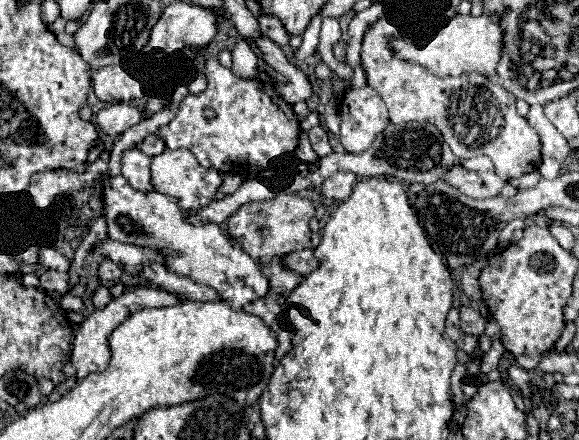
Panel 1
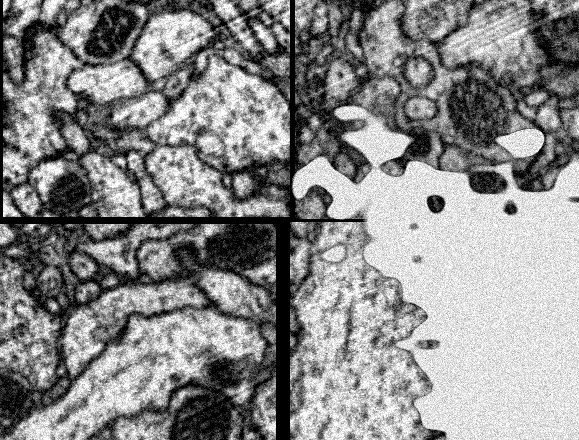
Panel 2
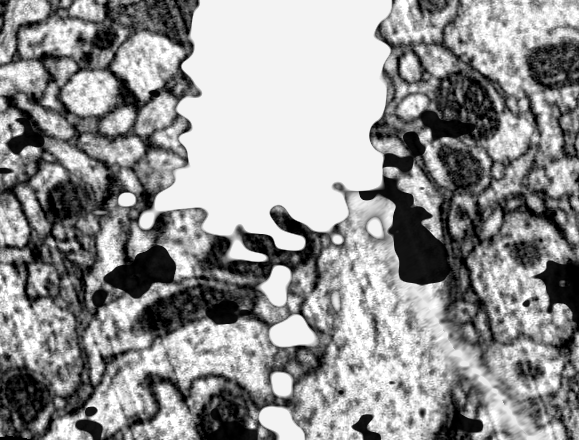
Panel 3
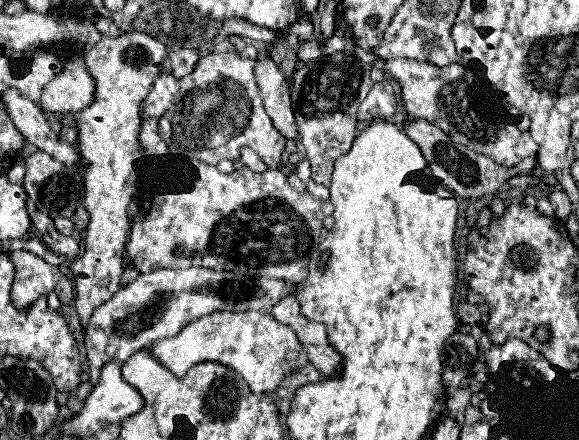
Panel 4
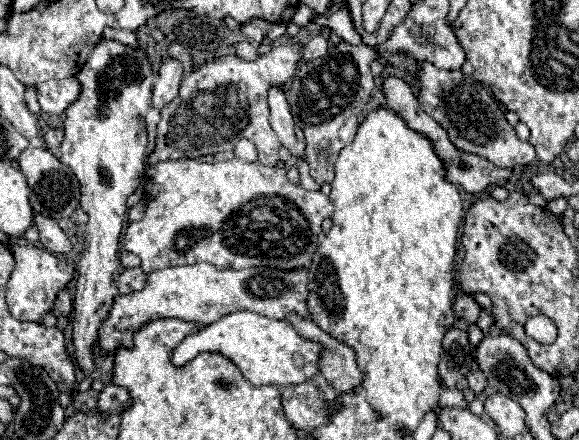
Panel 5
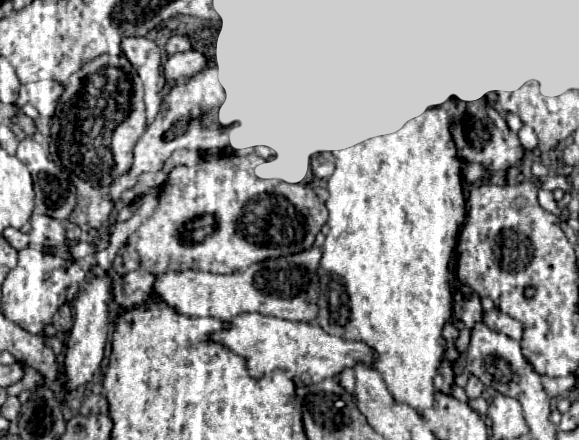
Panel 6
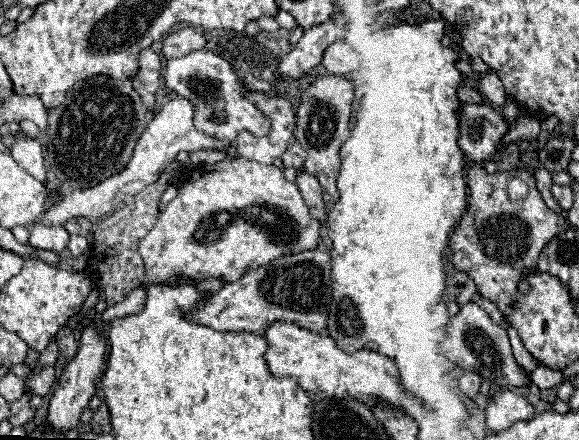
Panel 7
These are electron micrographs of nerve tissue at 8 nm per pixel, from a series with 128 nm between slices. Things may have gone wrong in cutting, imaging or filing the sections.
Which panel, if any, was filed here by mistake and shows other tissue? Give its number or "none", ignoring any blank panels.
none

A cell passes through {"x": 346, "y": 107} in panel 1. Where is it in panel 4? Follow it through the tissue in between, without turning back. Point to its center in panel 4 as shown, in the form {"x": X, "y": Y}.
{"x": 382, "y": 102}

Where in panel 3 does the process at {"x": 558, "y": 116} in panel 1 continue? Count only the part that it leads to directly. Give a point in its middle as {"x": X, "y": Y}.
{"x": 570, "y": 122}

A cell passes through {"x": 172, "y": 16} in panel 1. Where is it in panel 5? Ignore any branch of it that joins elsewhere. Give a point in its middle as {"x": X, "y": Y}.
{"x": 105, "y": 132}

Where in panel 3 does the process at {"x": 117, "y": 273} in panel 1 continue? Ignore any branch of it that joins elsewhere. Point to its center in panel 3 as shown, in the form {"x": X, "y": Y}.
{"x": 85, "y": 258}

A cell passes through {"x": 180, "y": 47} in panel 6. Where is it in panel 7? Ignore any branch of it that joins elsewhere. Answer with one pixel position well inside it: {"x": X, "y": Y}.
{"x": 183, "y": 42}

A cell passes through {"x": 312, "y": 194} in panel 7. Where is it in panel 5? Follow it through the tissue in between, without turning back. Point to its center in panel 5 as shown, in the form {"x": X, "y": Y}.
{"x": 290, "y": 135}

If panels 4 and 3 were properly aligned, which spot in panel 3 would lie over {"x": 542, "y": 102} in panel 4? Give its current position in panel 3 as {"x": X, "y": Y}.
{"x": 538, "y": 96}

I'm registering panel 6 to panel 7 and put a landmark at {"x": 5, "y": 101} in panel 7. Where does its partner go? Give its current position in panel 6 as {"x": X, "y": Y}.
{"x": 3, "y": 91}

